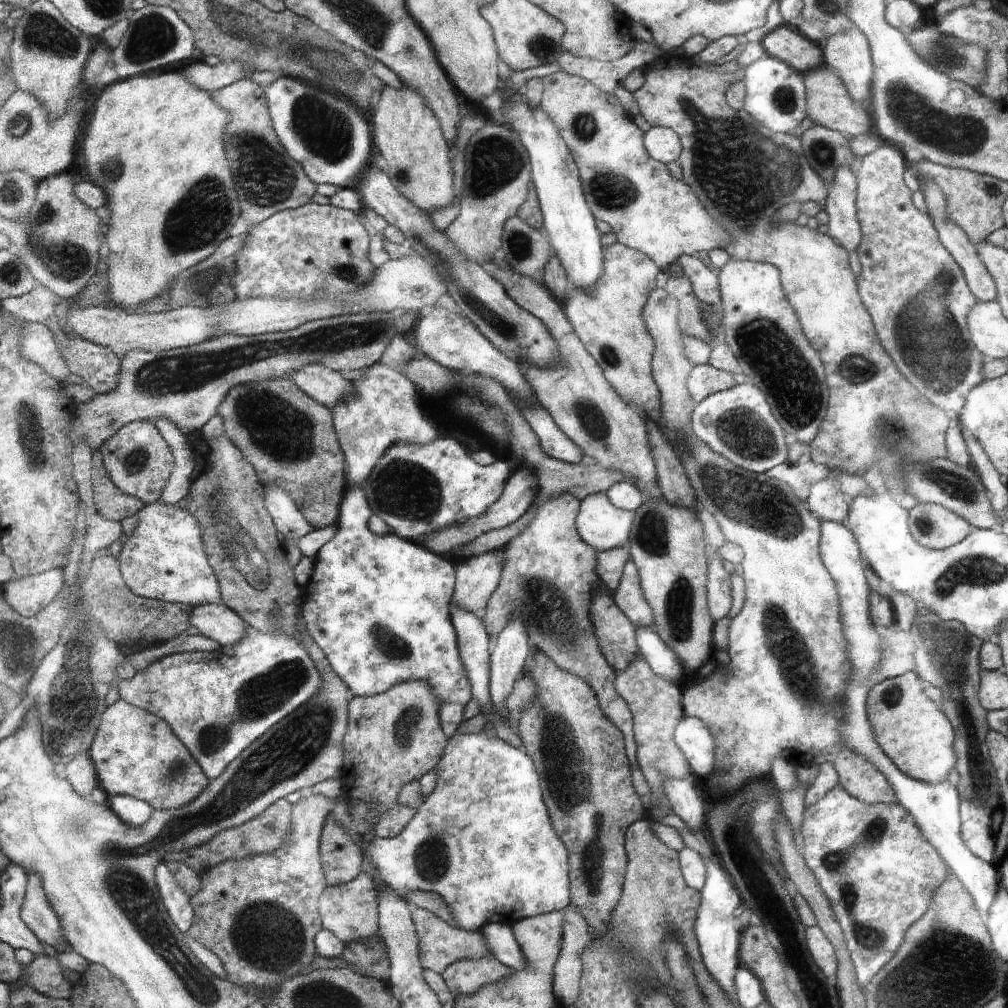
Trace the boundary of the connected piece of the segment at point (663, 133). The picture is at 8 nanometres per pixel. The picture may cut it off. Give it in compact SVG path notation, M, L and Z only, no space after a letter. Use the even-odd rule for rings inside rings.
M660 126L651 127L646 132L645 146L653 159L664 162L666 165L677 162L682 150L680 138L670 128Z

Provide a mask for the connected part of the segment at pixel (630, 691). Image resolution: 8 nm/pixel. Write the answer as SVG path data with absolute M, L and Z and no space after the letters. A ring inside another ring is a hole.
M640 654L630 662L626 670L620 670L614 678L617 693L629 704L632 711L633 731L636 732L637 758L641 770L648 780L656 806L650 808L650 820L662 823L665 817L673 814L672 804L666 798L664 782L670 778L686 778L691 773L689 763L682 750L677 746L676 730L682 720L682 692L679 684L658 676Z

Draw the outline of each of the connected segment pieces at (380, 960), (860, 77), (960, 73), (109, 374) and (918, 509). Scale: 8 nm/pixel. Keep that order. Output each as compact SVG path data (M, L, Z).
M378 932L369 941L348 943L343 948L342 958L360 975L390 983L391 962L387 954L386 943Z
M855 27L842 32L842 34L832 34L829 38L826 38L826 44L822 46L824 51L826 64L832 66L842 82L846 84L846 88L850 88L850 94L854 94L854 100L856 102L864 102L872 96L872 72L874 72L874 66L872 66L872 54L870 54L870 46L866 36Z
M922 23L921 26L922 28L920 26L913 28L908 38L910 38L910 46L918 50L918 56L924 62L930 62L930 66L934 66L936 70L942 71L957 81L964 81L975 89L985 82L989 64L989 52L986 47L981 44L966 44L966 41L960 42L950 35L944 36L934 28L936 25L926 26Z
M68 340L62 358L66 360L72 374L84 378L98 393L114 392L120 386L123 360L110 347L92 341Z
M916 504L910 510L909 530L920 545L943 550L962 542L974 528L954 510L936 504Z

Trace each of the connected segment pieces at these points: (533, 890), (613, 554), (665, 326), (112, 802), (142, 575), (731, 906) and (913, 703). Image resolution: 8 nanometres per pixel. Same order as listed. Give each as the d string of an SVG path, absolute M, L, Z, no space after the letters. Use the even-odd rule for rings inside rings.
M487 723L479 733L454 734L431 772L438 776L434 791L415 810L405 830L392 838L377 836L370 844L368 854L384 886L392 888L405 902L404 896L414 890L442 896L458 920L455 925L470 932L489 923L512 927L524 918L570 905L568 854L552 827L537 766L525 751L500 740Z
M626 546L618 549L601 551L597 554L597 575L605 591L613 595L620 584L624 564L629 554Z
M658 287L654 288L646 298L646 304L642 310L642 320L644 320L646 330L654 342L652 368L654 379L657 380L658 387L661 390L662 416L664 416L662 420L674 434L676 434L676 430L682 430L682 428L690 429L693 408L696 404L692 398L688 398L686 378L695 365L683 357L684 342L680 340L683 333L680 330L680 324L678 324L678 302L676 302L676 298L668 296L664 290Z
M126 794L108 795L108 802L110 808L114 810L114 814L118 814L122 818L122 822L130 824L132 828L146 826L156 812L153 804L148 804L134 796L126 796Z
M152 503L135 517L138 528L119 558L126 584L139 597L195 607L222 602L221 582L209 559L204 531L196 516L185 508Z
M701 856L706 866L706 881L699 891L701 894L701 907L697 911L697 921L694 924L697 942L700 944L701 958L704 960L706 970L714 976L720 988L726 990L728 1000L732 1000L734 1006L739 1006L734 990L734 974L741 965L739 959L740 932L734 930L734 910L741 905L740 898L733 881L720 864L720 860L710 856Z
M915 671L876 684L870 690L869 722L874 722L872 728L877 744L890 754L893 763L898 762L898 770L922 782L943 783L959 760L958 750L954 748L954 730L948 718L930 700L924 687L925 683ZM896 722L900 728L896 728Z

